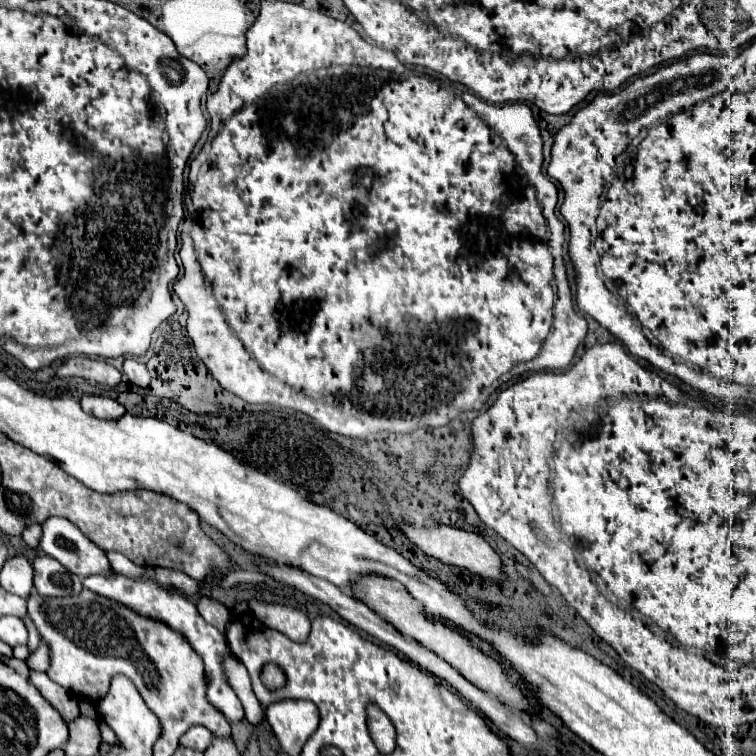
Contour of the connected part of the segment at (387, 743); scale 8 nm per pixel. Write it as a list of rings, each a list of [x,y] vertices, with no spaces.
[[[374,706],[368,708],[368,728],[370,728],[370,734],[376,742],[378,752],[390,754],[396,746],[396,732],[394,732],[392,722],[382,712],[378,712]]]

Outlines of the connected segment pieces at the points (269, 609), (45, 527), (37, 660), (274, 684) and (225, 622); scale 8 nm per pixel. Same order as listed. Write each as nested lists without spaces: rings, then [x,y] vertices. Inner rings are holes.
[[[252,598],[249,601],[249,608],[252,614],[258,616],[268,628],[274,628],[274,630],[286,634],[294,642],[304,642],[310,634],[308,616],[294,606],[262,602],[262,600]]]
[[[48,518],[42,524],[40,550],[56,558],[64,568],[80,578],[92,574],[108,574],[110,564],[106,552],[78,532],[78,528],[64,518]]]
[[[40,644],[26,660],[28,668],[34,672],[46,672],[48,670],[48,646]]]
[[[266,664],[264,668],[262,668],[262,684],[266,686],[266,688],[282,688],[286,682],[284,682],[286,678],[284,678],[284,670],[282,668],[278,668],[276,664]]]
[[[198,596],[198,612],[216,628],[220,628],[220,632],[226,632],[230,626],[230,612],[226,610],[224,604],[208,598],[208,596]]]

